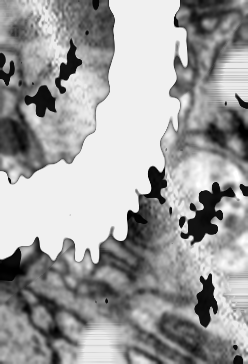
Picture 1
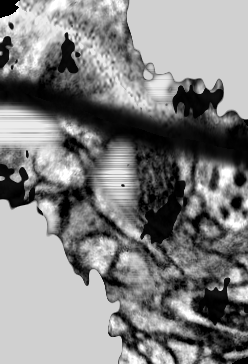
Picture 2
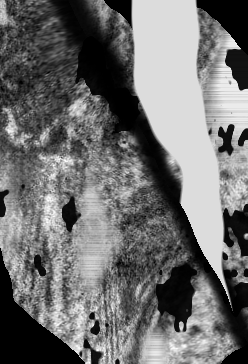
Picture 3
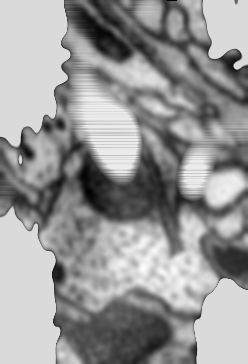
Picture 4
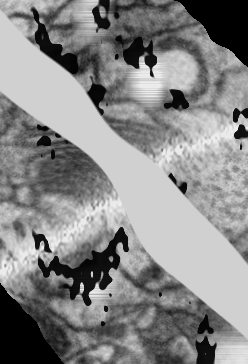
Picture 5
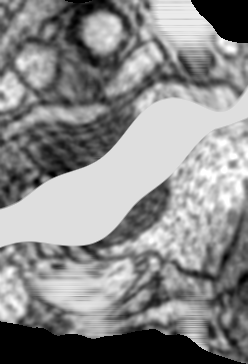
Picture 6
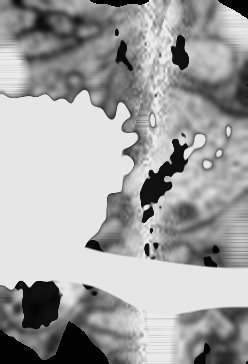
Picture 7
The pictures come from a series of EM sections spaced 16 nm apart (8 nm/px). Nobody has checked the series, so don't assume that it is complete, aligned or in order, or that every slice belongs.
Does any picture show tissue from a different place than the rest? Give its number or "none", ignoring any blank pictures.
3

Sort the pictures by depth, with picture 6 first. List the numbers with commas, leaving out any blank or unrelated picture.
6, 2, 5, 1, 7, 4

